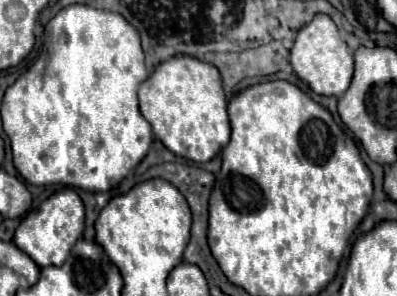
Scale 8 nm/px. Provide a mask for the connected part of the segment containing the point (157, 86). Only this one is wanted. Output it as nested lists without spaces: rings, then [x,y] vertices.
[[[173,56],[161,62],[153,74],[139,86],[139,108],[153,126],[153,134],[175,154],[207,162],[229,142],[227,96],[221,86],[221,74],[213,64],[193,56]]]

